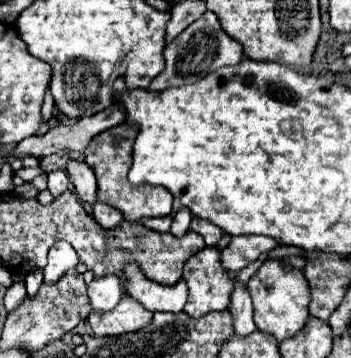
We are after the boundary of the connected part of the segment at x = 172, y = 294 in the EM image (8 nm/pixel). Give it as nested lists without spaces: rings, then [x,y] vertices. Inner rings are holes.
[[[131,261],[125,265],[125,277],[127,277],[127,294],[139,303],[145,305],[149,311],[171,311],[179,313],[187,302],[188,288],[181,279],[181,283],[165,287],[155,285],[147,277],[143,277],[137,263]]]

